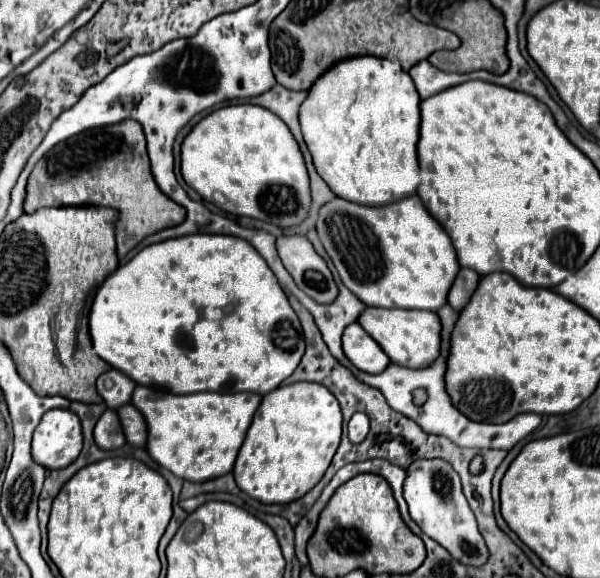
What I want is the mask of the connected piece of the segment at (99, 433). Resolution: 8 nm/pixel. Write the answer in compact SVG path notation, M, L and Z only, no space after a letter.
M106 410L100 416L100 420L96 422L96 428L94 428L94 440L96 440L98 448L102 448L102 450L116 450L126 444L118 414L114 410Z

